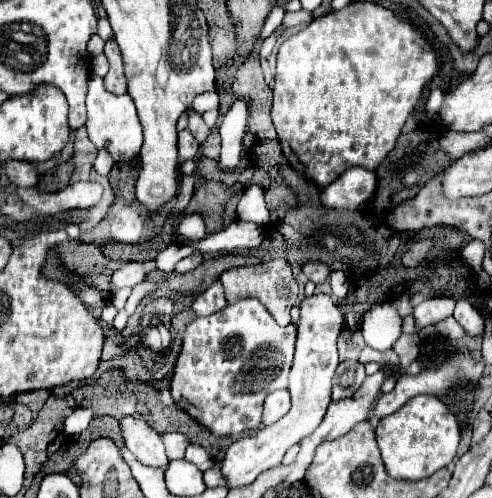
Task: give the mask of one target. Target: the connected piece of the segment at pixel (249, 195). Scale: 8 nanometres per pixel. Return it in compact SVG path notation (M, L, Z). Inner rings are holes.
M257 184L245 188L245 192L241 194L239 204L237 204L239 220L255 222L259 226L265 226L269 222L269 210L267 210L263 194L265 194L263 188L257 186Z

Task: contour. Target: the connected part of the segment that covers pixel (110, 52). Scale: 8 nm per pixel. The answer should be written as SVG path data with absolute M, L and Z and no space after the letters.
M115 38L105 42L105 56L109 60L109 72L105 76L107 92L113 92L115 96L125 94L127 82L125 82L125 74L123 74L123 58L121 58L121 50L117 48Z

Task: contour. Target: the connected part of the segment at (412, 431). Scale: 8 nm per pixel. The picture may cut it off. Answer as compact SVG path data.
M435 396L411 398L397 412L381 418L375 434L389 476L409 482L429 478L433 472L445 468L457 456L461 442L461 428L457 418L449 412L445 402Z

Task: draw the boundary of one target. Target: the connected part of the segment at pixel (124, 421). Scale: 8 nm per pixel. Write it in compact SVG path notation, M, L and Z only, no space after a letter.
M125 416L119 420L121 436L131 454L145 466L167 466L161 434L141 418Z

